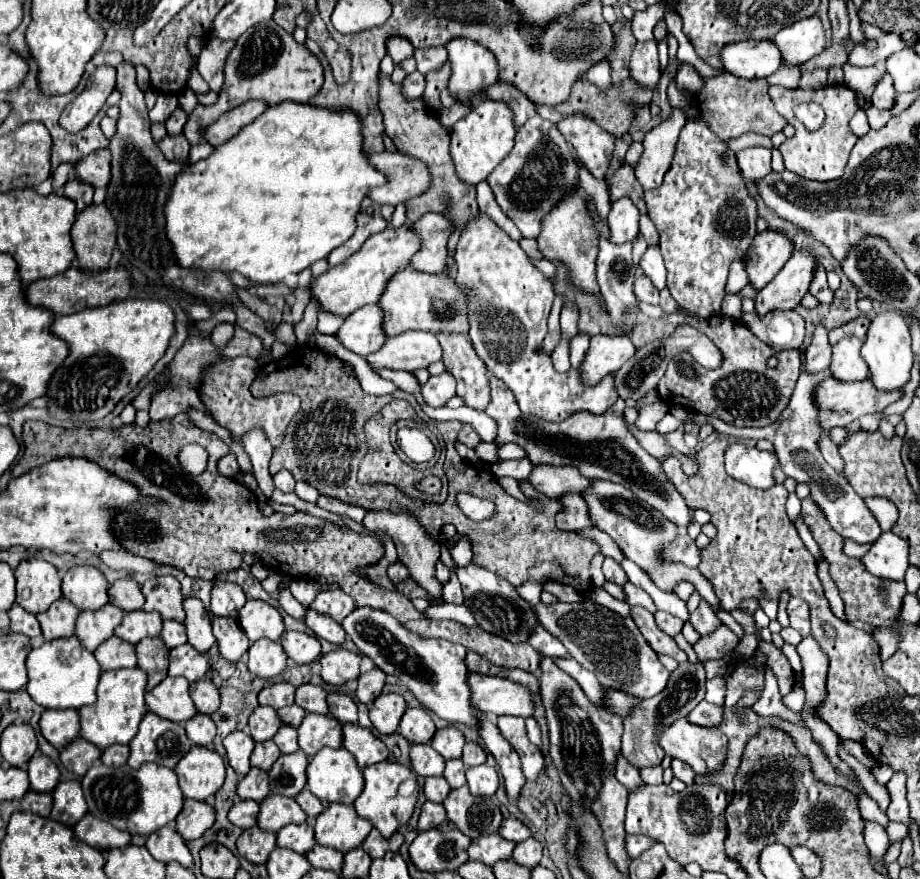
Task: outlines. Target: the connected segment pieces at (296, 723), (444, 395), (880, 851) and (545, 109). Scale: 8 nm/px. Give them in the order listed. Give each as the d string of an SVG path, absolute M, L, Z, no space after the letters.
M290 705L290 707L284 707L284 709L278 709L278 715L280 715L282 723L296 729L296 727L300 727L306 711L302 707L298 707L298 705Z
M448 371L438 377L430 377L428 383L422 385L422 395L430 407L444 407L444 403L456 395L456 379L452 379Z
M866 821L864 825L866 825L864 827L864 841L866 841L870 855L882 859L886 855L886 849L888 849L888 837L886 837L884 827L878 823L870 823L870 821Z
M536 104L537 114L545 120L549 120L553 124L557 124L563 120L565 116L555 110L554 107L542 104Z

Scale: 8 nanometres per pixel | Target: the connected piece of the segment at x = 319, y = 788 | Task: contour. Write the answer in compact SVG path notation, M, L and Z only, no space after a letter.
M324 747L318 755L310 757L306 777L308 789L316 797L330 803L352 805L364 787L362 771L358 769L356 759L352 759L352 755L344 751L344 747Z

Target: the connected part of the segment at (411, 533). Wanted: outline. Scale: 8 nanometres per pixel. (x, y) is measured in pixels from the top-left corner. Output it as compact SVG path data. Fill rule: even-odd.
M368 511L364 517L364 527L370 531L386 533L394 541L394 545L398 549L398 559L406 565L406 569L410 571L410 577L416 579L420 583L420 587L426 589L426 593L432 599L442 599L442 583L436 579L436 563L440 559L440 545L436 543L435 538L426 535L424 529L420 527L420 523L416 519L412 519L412 515L390 513L390 511Z

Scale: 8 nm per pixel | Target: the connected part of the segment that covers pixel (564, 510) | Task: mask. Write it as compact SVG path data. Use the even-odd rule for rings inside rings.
M568 493L558 499L562 505L560 511L556 513L556 521L564 519L566 521L566 531L580 531L586 527L592 527L592 521L588 519L588 507L580 493Z

